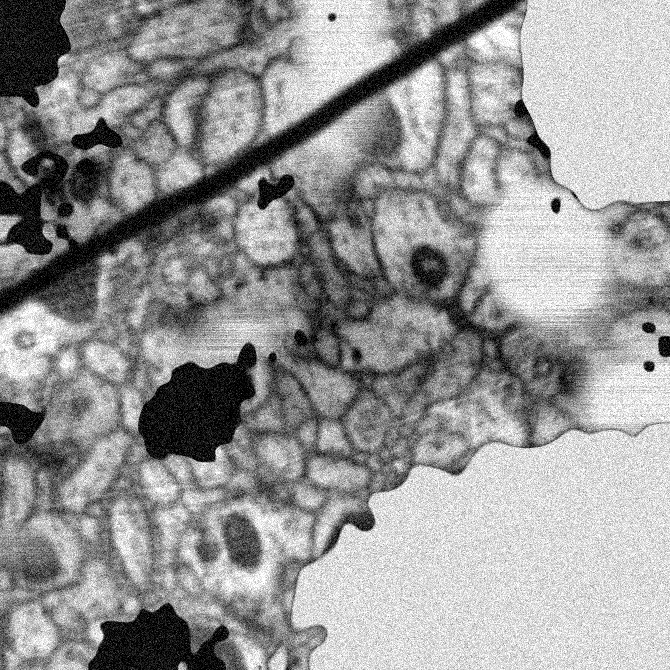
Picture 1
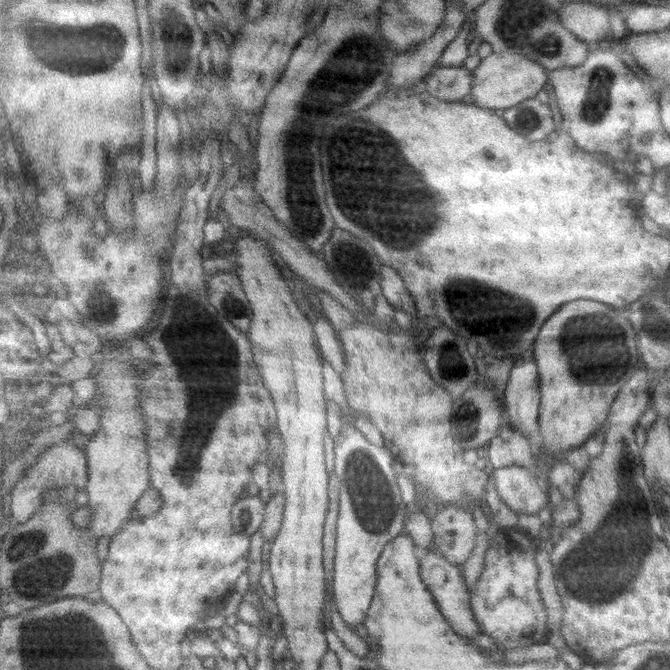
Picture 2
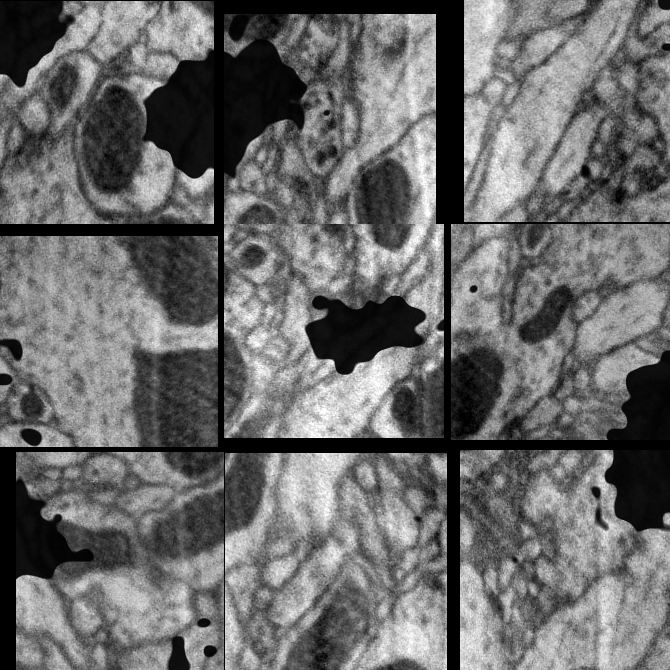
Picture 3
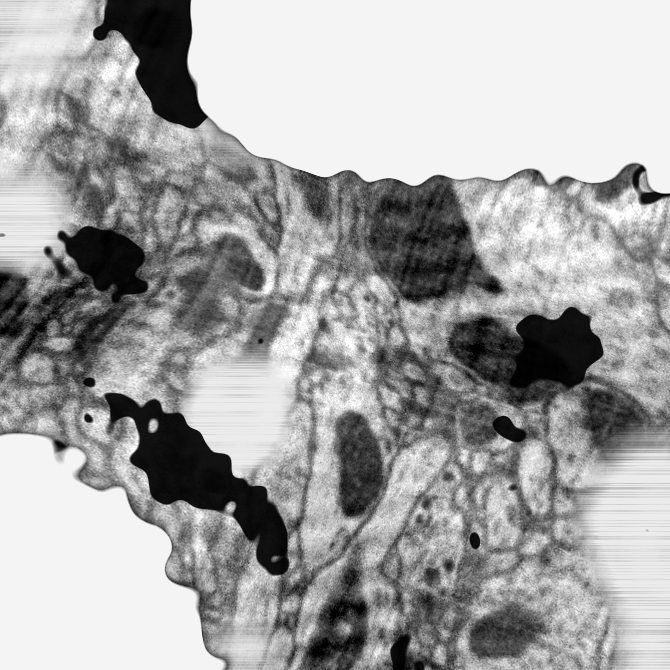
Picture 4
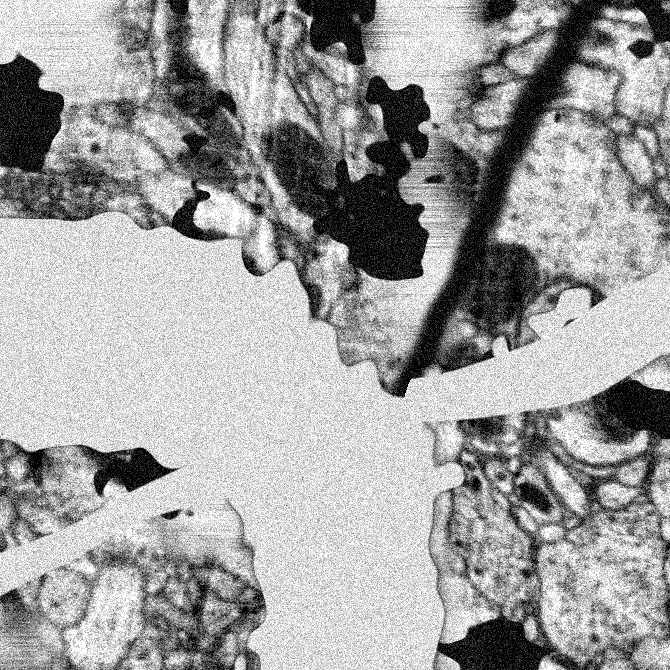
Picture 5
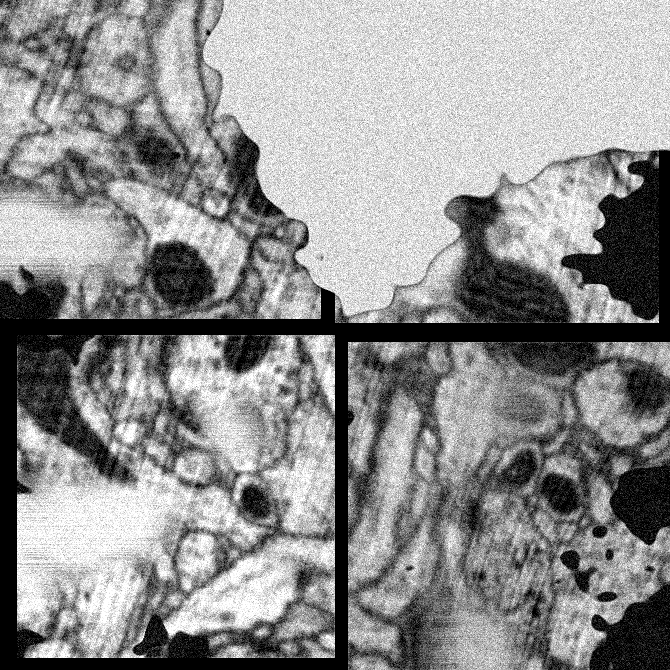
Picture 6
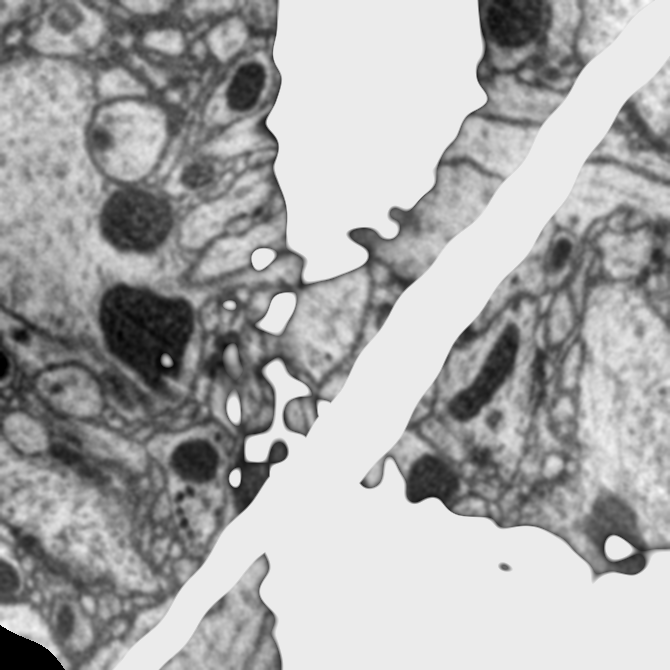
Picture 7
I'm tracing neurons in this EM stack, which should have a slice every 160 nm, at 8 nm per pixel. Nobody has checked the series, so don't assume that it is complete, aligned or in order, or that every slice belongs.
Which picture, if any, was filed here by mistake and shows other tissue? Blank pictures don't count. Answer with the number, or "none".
1

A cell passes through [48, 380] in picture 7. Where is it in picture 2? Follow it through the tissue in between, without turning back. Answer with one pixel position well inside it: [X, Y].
[504, 82]

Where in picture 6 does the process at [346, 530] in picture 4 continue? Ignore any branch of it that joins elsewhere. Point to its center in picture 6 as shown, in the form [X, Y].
[301, 309]

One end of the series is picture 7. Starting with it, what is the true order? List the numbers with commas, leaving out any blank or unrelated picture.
7, 6, 5, 4, 3, 2

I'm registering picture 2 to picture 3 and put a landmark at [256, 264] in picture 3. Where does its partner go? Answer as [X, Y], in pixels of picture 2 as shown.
[441, 356]

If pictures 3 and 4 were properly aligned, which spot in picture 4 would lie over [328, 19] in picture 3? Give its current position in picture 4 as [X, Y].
[430, 640]

